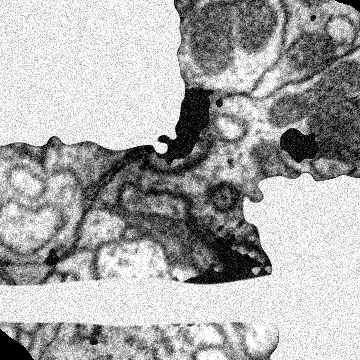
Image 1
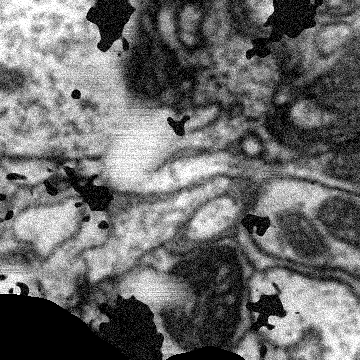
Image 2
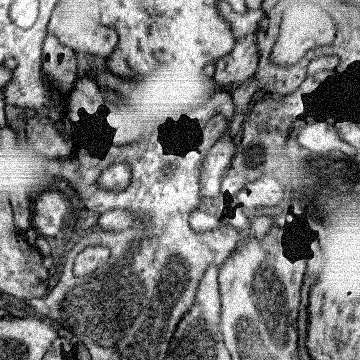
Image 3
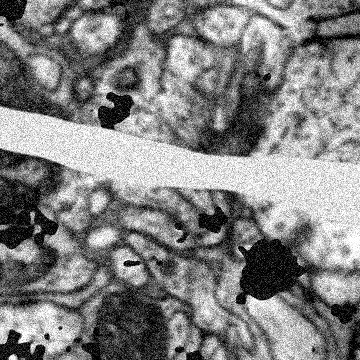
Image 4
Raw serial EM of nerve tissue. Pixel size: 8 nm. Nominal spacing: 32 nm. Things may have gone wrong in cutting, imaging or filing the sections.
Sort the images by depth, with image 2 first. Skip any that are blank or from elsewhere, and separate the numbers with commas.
2, 4, 3, 1

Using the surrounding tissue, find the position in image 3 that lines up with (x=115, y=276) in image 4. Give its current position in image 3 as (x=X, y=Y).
(x=280, y=208)

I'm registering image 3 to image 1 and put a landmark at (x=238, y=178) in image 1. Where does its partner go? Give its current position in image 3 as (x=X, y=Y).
(x=168, y=191)

